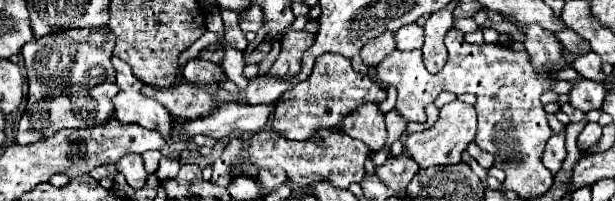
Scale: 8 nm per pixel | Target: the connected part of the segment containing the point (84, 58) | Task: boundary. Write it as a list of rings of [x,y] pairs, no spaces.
[[[106,26],[60,30],[28,42],[22,48],[22,58],[28,74],[28,106],[18,124],[16,142],[48,138],[64,128],[92,128],[104,124],[108,114],[114,116],[112,96],[118,92],[114,84],[116,72],[110,64],[114,36]]]

